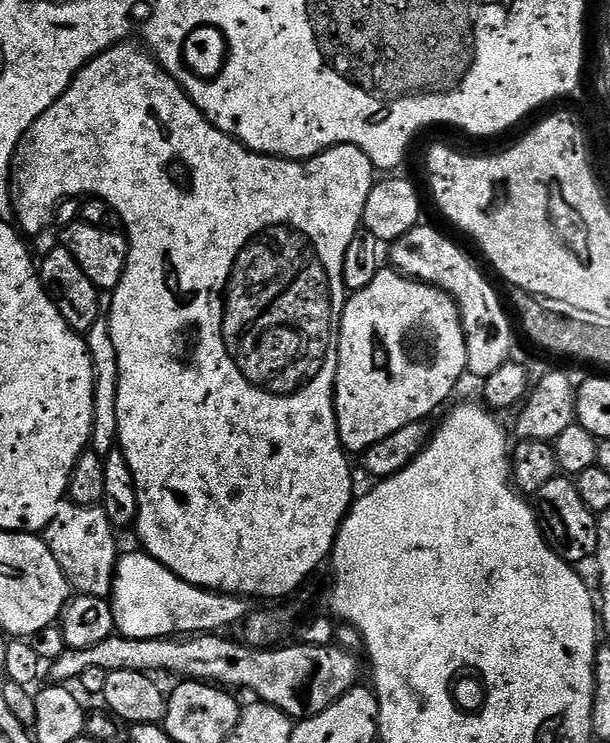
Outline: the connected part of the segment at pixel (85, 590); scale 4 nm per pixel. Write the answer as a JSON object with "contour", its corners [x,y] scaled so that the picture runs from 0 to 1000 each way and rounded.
{"contour":[[[107,676],[95,681],[95,692],[89,692],[69,724],[82,735],[82,746],[89,746],[95,762],[102,762],[102,773],[108,773],[113,787],[130,801],[170,805],[179,801],[193,752],[189,720],[192,717],[174,697],[169,682]]]}

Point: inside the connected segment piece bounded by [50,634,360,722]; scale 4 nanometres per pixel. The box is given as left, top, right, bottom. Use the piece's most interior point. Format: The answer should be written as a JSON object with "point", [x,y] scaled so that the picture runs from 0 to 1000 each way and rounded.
{"point":[495,917]}

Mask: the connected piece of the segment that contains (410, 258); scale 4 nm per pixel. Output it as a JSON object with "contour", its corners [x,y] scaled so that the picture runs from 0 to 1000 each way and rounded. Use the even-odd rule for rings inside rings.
{"contour":[[[675,307],[659,320],[641,324],[643,355],[648,365],[687,377],[692,382],[710,382],[746,406],[754,419],[754,432],[764,455],[767,501],[792,509],[810,503],[816,493],[834,489],[839,479],[839,436],[826,421],[826,409],[813,388],[780,362],[780,355],[739,323],[715,307]]]}

